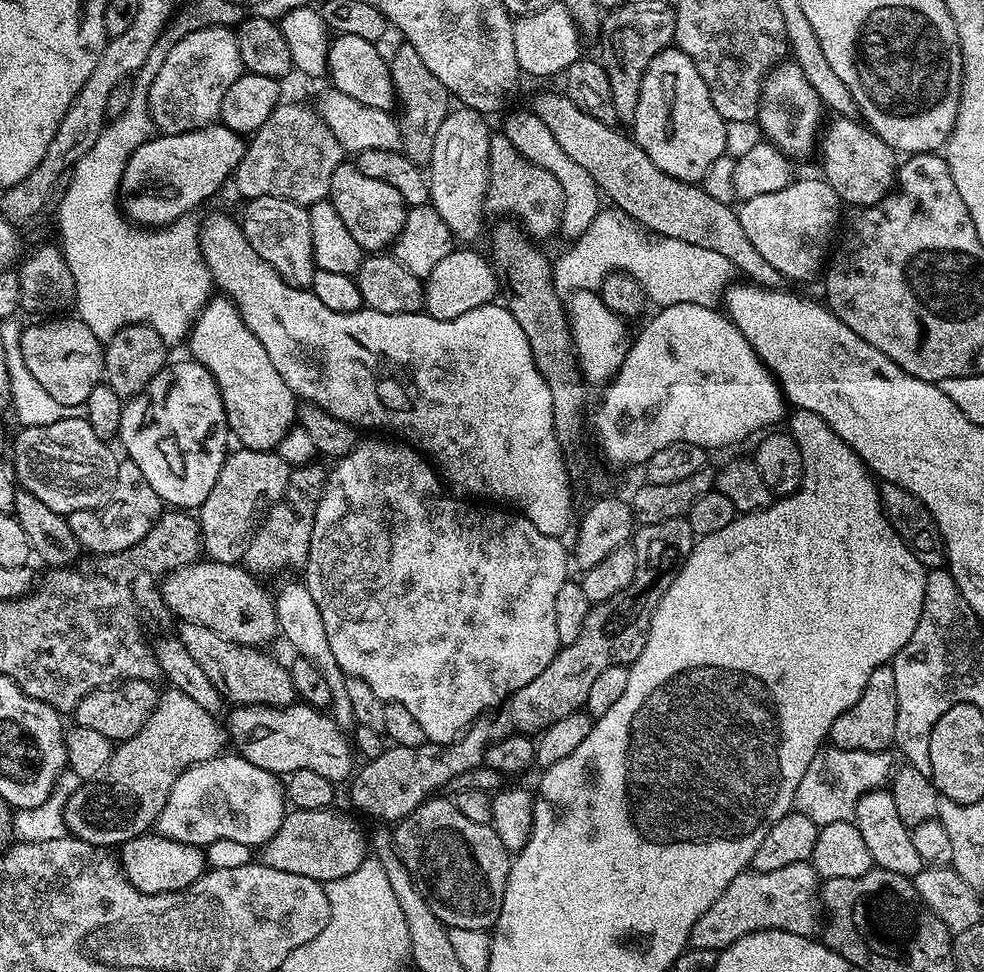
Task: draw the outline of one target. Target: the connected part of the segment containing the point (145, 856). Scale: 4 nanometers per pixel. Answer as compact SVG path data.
M159 834L135 836L133 840L119 845L118 863L125 878L140 892L151 896L189 888L206 871L205 853L199 847L183 844Z

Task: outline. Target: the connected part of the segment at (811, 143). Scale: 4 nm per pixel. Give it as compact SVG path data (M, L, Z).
M777 63L764 77L764 82L760 86L758 123L767 143L776 145L793 158L815 153L818 148L818 137L822 132L820 112L822 113L822 105L818 94L814 94L814 86L806 82L802 70L796 63Z

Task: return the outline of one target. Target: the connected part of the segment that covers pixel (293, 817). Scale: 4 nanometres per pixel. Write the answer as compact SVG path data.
M333 807L289 811L282 819L277 834L263 846L260 853L261 863L272 869L302 874L323 884L352 874L368 858L366 840L359 824Z

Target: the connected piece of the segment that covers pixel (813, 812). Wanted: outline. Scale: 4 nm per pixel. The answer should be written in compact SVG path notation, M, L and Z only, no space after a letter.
M822 746L818 754L806 766L806 774L802 774L802 782L798 782L795 811L806 814L810 822L818 826L830 822L855 821L856 807L866 793L875 788L884 788L889 783L894 771L891 751L878 750L846 750L835 746Z

